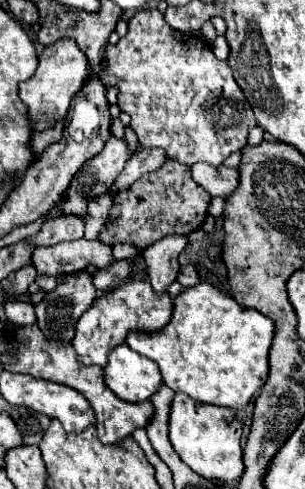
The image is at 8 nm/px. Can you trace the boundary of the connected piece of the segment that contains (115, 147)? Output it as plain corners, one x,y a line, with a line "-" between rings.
111,136
105,142
105,148
87,160
83,168
73,176
67,190
67,200
63,204
63,214
73,212
81,218
87,218
87,200
109,190
109,184
121,174
125,162
131,158
131,150
125,138

